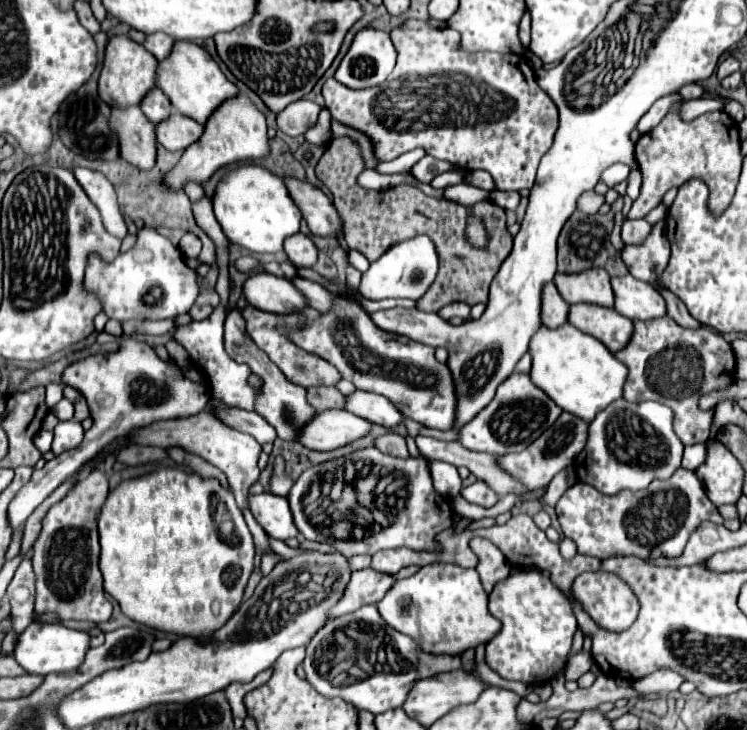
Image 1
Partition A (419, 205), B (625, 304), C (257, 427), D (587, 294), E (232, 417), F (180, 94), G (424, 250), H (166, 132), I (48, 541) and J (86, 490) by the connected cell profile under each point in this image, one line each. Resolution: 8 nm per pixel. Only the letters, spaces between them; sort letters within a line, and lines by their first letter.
A
B
C E
D
F
G
H
I J

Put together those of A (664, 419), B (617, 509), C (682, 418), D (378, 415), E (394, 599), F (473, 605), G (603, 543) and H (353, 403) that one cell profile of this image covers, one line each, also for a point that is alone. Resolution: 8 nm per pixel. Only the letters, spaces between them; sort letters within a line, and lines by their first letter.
A
B G
C
D H
E F

